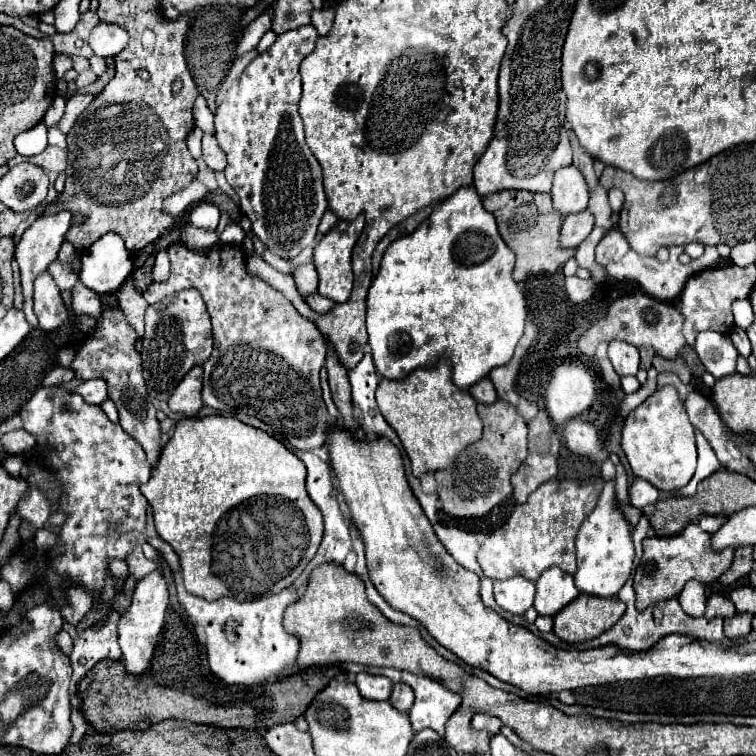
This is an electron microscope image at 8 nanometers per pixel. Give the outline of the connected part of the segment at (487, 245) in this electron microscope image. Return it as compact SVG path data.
M473 186L459 188L441 206L437 206L437 210L413 234L403 236L403 238L395 240L393 244L389 244L389 248L383 254L379 272L373 278L373 282L369 286L369 292L367 292L367 334L369 334L369 346L371 346L371 352L373 352L373 362L375 362L375 368L377 368L379 376L387 378L387 380L403 380L413 370L417 370L417 368L433 368L433 366L437 366L437 362L441 358L447 358L451 362L451 368L453 368L453 382L455 382L455 386L457 388L469 388L475 382L479 382L481 378L485 378L493 368L505 366L511 360L515 344L519 342L519 338L523 334L523 324L525 324L525 316L527 316L525 296L517 288L515 280L511 278L513 264L515 264L513 252L501 240L493 214L489 214L483 208L481 196L477 194L477 190Z

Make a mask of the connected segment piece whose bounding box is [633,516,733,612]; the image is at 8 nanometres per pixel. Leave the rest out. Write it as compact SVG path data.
M705 516L699 524L689 524L681 534L659 538L651 536L643 540L643 558L635 570L633 588L635 588L635 608L641 612L651 604L661 600L671 600L681 594L687 580L699 580L701 584L715 582L725 570L729 570L733 560L733 548L725 552L709 552L709 538L713 532L721 528L725 518L719 516Z

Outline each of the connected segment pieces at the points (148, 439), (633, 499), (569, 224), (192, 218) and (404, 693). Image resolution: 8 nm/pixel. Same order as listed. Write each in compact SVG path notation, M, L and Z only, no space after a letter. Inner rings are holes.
M107 310L101 316L99 328L77 350L77 356L71 364L71 368L75 370L77 378L81 378L81 380L103 378L105 382L109 382L109 398L115 402L115 406L119 410L121 428L129 436L137 438L137 442L141 442L141 446L147 452L147 460L151 462L151 466L155 466L159 460L159 452L161 452L161 428L155 418L155 406L147 398L141 356L133 348L135 340L137 340L137 334L125 322L121 310Z
M635 478L635 482L629 488L629 502L633 506L645 508L645 506L655 504L657 498L659 498L659 490L653 484L649 484L649 482L641 480L641 478Z
M589 210L581 212L581 214L573 214L563 220L559 246L561 248L577 248L589 236L591 230L593 230L593 216Z
M201 202L193 208L193 212L189 214L189 224L197 226L197 228L205 228L205 230L216 230L217 220L219 220L221 212L208 202ZM213 212L213 214L211 214Z
M395 684L391 698L389 698L391 706L397 708L399 712L409 712L409 708L413 706L413 690L407 684Z

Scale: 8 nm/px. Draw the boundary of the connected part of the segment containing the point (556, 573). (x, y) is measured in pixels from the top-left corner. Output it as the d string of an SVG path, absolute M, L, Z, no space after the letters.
M547 568L537 580L533 608L543 616L553 616L563 606L567 606L577 594L579 592L573 584L571 574L565 574L561 568Z

